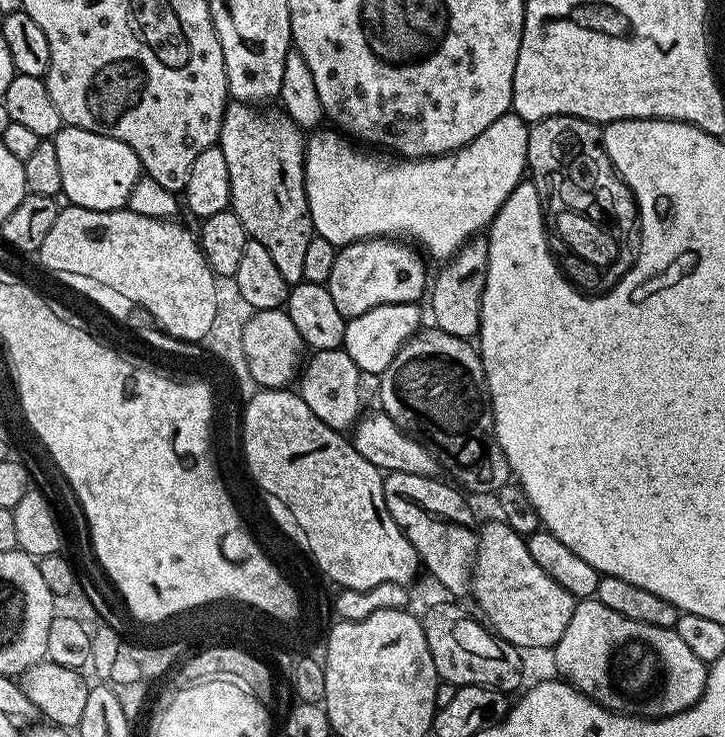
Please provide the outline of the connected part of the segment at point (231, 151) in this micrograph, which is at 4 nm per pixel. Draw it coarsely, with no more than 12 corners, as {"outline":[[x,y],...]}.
{"outline":[[229,103],[231,211],[291,286],[314,235],[305,133]]}

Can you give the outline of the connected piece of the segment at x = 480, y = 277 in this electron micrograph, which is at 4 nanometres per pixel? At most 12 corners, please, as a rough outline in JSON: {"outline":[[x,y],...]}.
{"outline":[[477,234],[430,280],[432,320],[480,331],[488,242]]}

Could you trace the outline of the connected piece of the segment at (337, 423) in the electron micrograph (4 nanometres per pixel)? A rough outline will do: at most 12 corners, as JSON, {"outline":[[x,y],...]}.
{"outline":[[343,347],[316,350],[298,394],[326,426],[362,415],[360,367]]}

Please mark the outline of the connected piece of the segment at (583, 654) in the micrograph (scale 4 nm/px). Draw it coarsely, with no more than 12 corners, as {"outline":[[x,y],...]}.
{"outline":[[577,603],[558,673],[611,712],[673,716],[709,665],[675,628]]}

